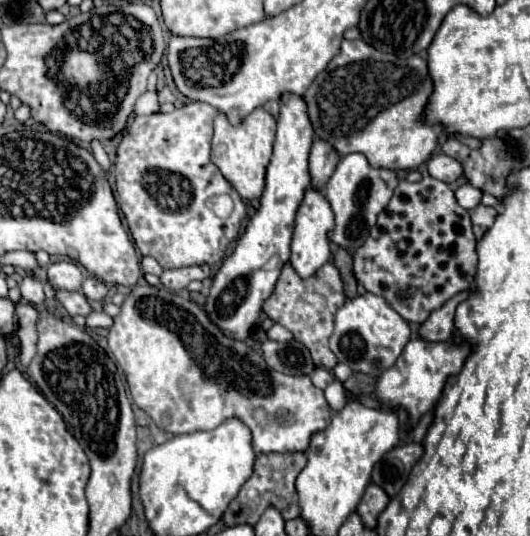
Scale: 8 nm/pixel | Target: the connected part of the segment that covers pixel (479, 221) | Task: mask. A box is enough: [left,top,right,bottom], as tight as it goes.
[469,205,497,241]

